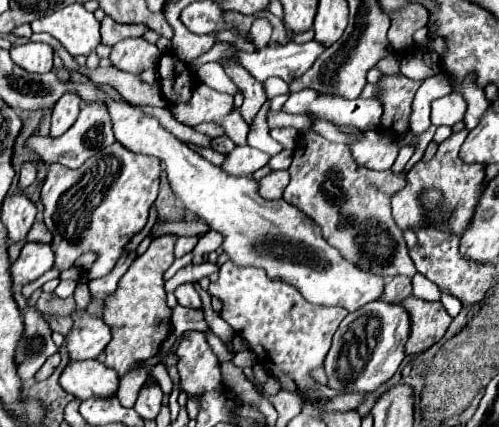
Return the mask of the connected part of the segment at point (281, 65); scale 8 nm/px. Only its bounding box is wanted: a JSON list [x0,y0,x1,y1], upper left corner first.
[235,41,323,83]

